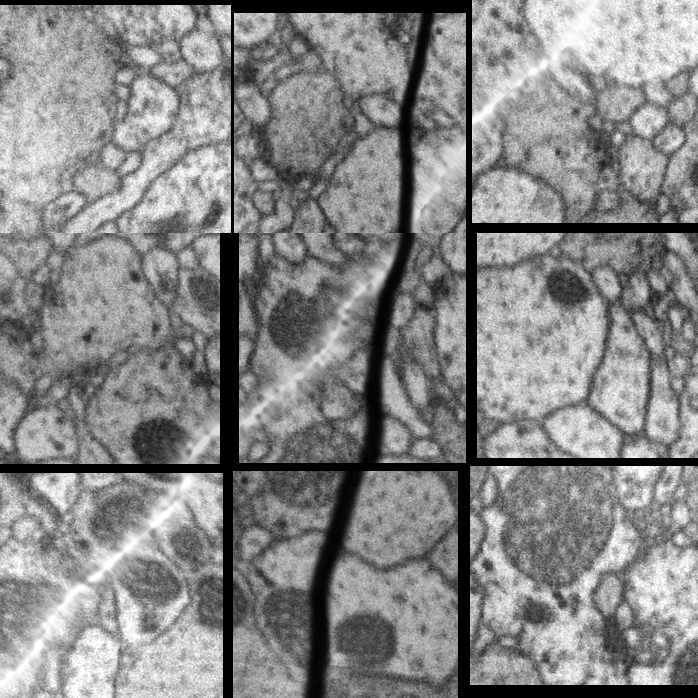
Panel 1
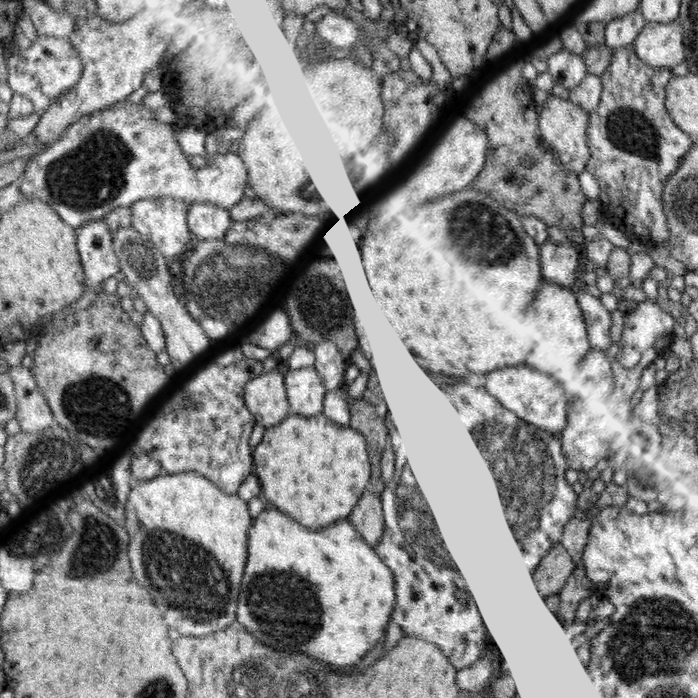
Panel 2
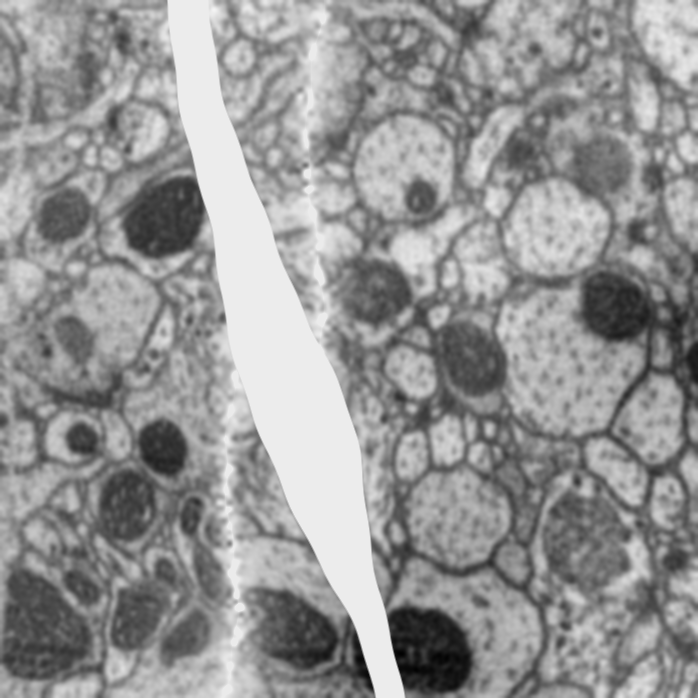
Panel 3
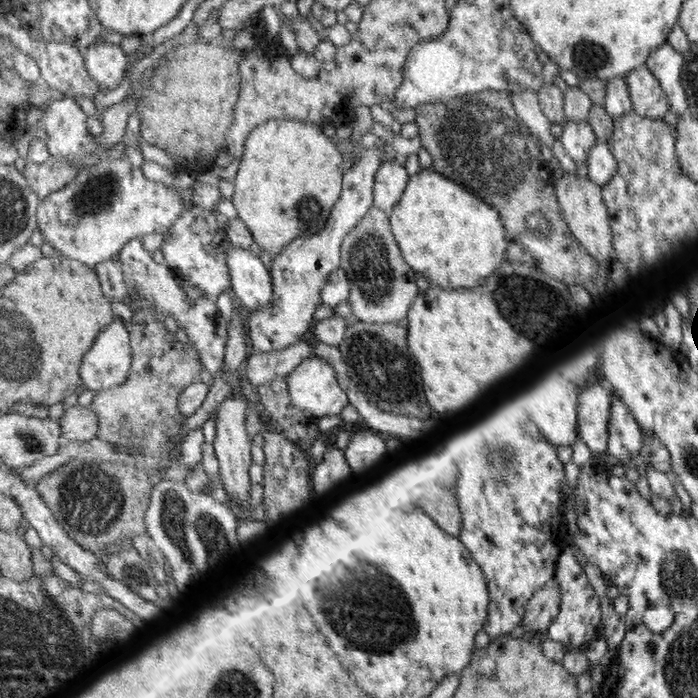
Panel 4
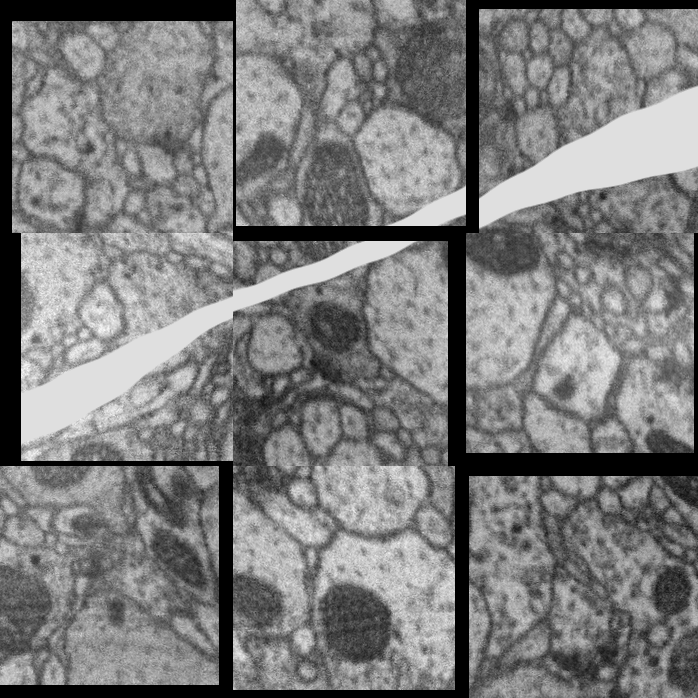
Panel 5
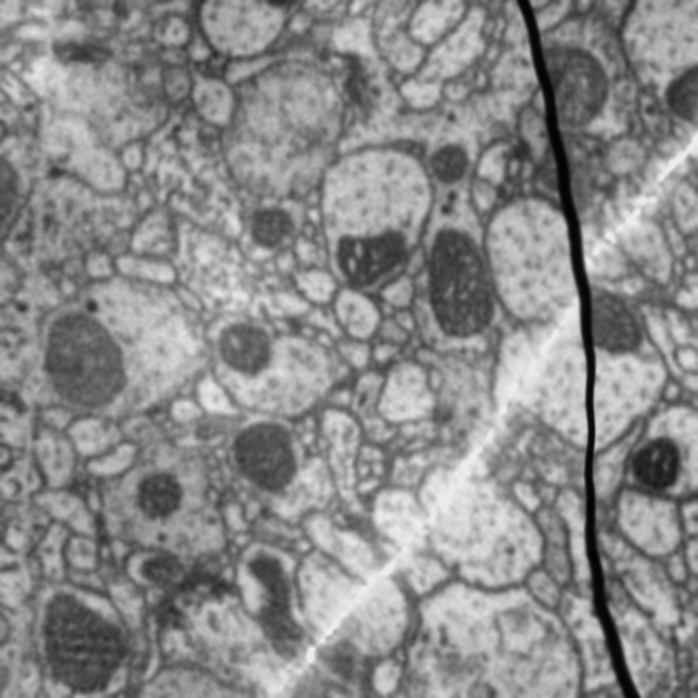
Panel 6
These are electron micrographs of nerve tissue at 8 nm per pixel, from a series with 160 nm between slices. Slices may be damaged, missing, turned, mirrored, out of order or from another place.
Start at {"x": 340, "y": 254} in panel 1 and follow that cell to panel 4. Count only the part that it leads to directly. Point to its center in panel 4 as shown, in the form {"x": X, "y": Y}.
{"x": 91, "y": 221}

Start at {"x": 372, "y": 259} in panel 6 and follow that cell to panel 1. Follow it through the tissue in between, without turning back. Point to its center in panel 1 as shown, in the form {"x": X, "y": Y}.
{"x": 380, "y": 198}

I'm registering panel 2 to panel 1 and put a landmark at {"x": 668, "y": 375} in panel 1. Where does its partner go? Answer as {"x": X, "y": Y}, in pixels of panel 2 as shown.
{"x": 596, "y": 323}

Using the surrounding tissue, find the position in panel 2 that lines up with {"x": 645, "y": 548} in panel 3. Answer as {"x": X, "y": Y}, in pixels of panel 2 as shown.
{"x": 560, "y": 491}

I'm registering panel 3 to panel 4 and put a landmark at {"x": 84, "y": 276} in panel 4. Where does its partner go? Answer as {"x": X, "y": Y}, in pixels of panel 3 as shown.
{"x": 139, "y": 287}

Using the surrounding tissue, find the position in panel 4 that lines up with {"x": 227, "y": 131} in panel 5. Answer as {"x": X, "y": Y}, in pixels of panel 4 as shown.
{"x": 255, "y": 170}

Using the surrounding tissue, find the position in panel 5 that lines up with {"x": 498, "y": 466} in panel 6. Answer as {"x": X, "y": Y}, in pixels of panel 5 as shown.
{"x": 373, "y": 431}

